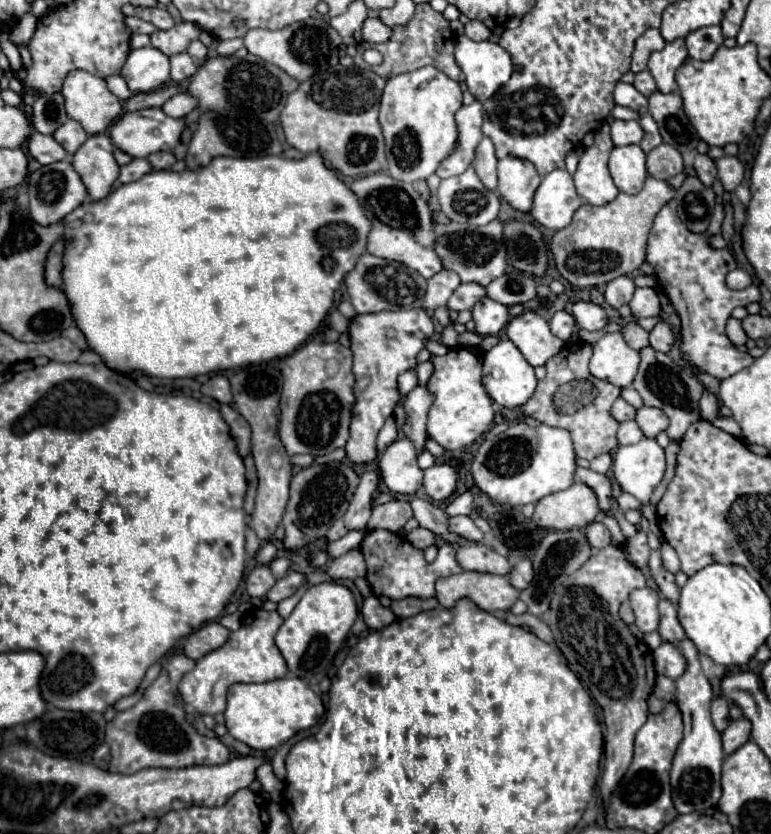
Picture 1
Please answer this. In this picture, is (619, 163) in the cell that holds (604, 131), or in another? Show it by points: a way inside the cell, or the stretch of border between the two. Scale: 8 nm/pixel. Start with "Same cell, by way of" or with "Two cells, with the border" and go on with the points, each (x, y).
Two cells, with the border (615, 146), (614, 149), (612, 149), (612, 152), (610, 153), (608, 167), (614, 185), (616, 185), (616, 187), (619, 189), (619, 192)

